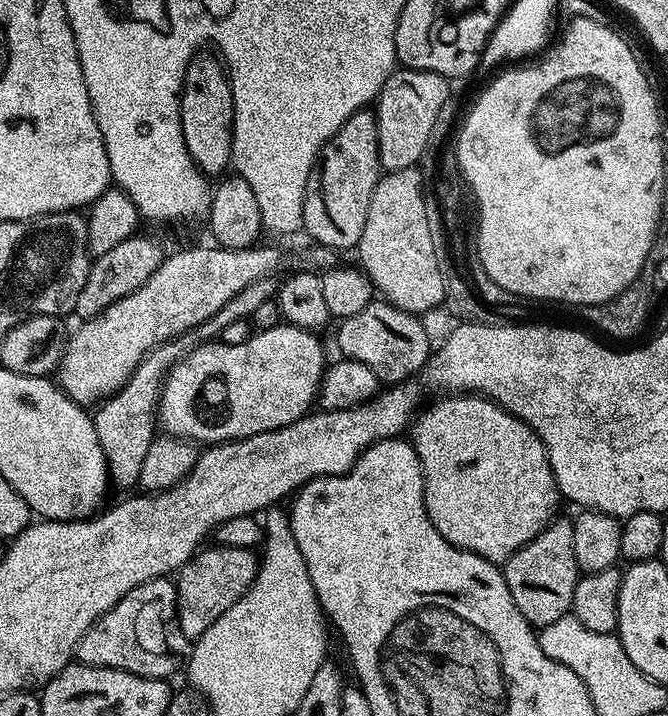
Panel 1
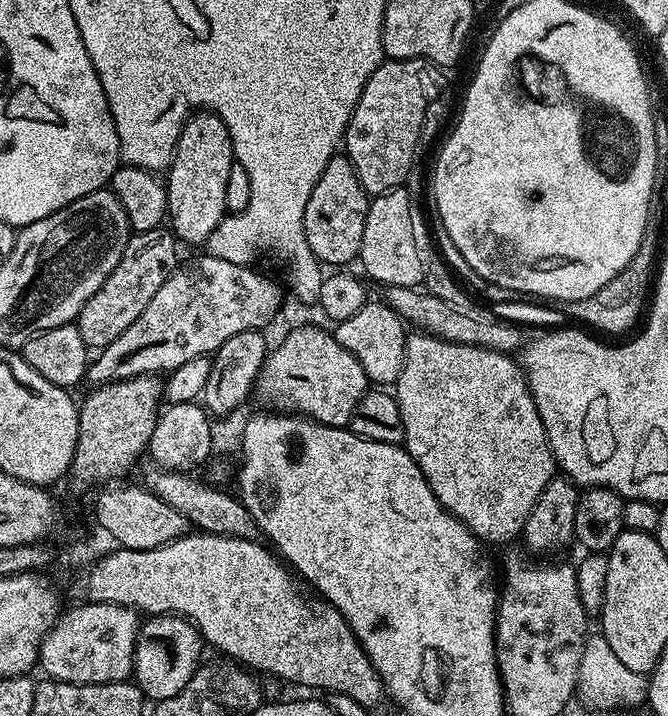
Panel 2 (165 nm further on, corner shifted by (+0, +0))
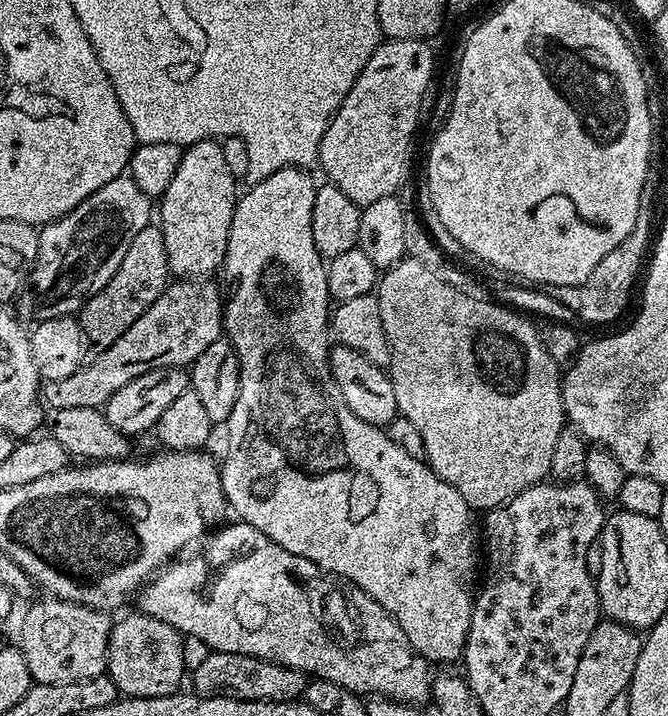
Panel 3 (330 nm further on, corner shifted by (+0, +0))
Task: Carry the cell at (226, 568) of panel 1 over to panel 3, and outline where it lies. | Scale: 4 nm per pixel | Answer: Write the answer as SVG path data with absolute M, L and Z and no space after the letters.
M143 614L128 616L125 620L116 620L112 625L108 643L108 671L106 673L114 682L121 697L133 700L162 698L177 695L180 683L185 683L184 644L185 637L166 626L158 618Z

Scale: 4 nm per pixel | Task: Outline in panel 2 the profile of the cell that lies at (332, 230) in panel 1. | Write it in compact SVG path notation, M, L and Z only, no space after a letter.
M347 155L332 156L326 170L322 170L322 178L318 178L318 186L310 194L310 202L306 202L304 215L306 242L310 242L310 250L321 265L348 266L359 257L369 203L370 197Z

